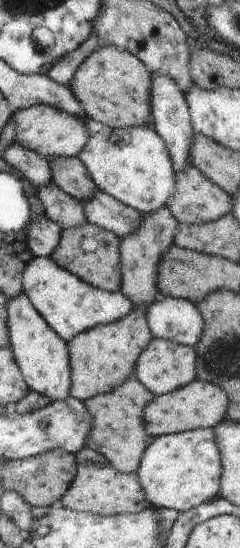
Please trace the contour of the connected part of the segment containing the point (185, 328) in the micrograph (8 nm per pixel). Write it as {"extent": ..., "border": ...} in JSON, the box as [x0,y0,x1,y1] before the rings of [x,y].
{"extent":[145,297,204,347],"border":[[[158,297],[145,312],[154,338],[195,347],[202,335],[204,321],[198,307],[190,300],[175,297]]]}

